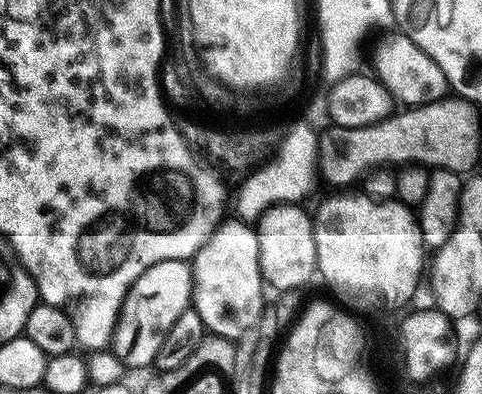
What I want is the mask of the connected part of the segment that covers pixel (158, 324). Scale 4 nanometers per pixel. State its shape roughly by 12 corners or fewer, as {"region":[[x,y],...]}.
{"region":[[159,261],[129,286],[111,344],[152,365],[190,310],[193,269]]}

